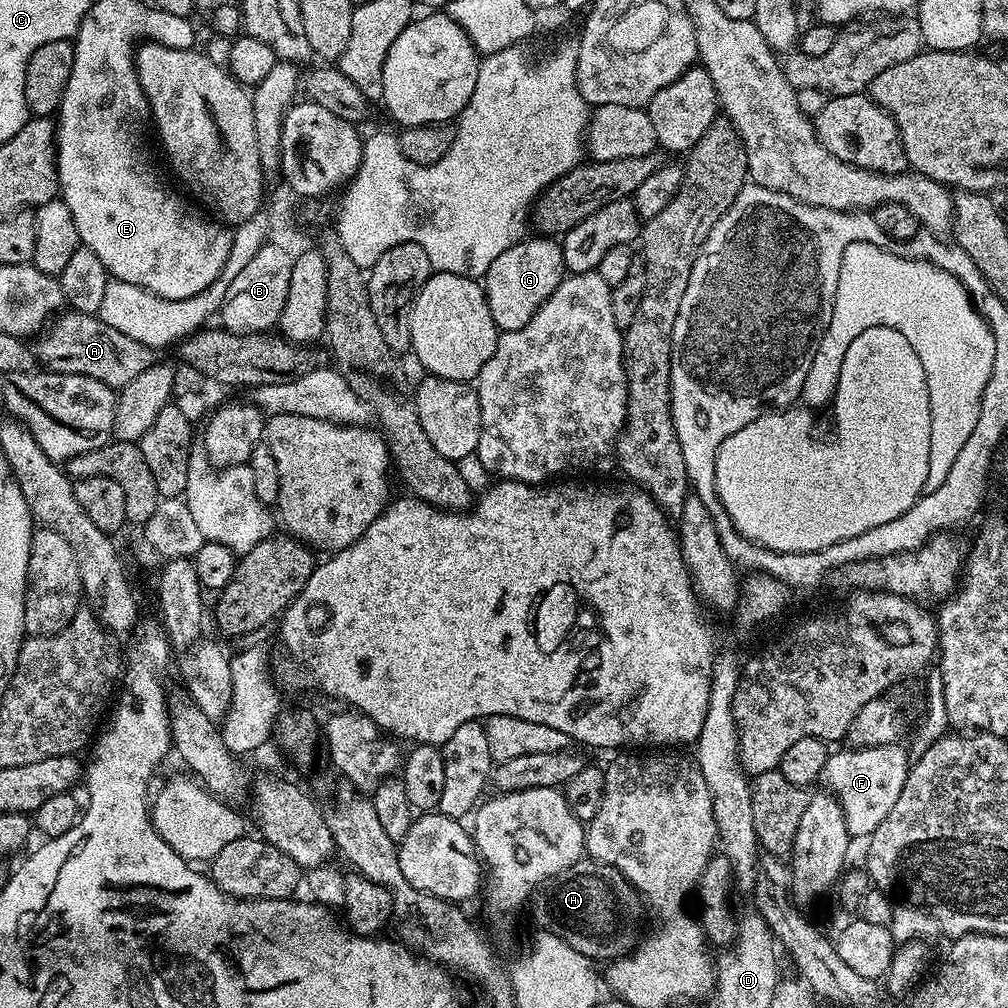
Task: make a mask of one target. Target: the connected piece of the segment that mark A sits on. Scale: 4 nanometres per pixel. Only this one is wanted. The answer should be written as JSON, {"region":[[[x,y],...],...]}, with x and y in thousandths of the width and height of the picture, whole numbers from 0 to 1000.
{"region":[[[63,308],[57,313],[45,324],[44,328],[39,330],[34,341],[34,348],[37,358],[47,368],[77,371],[85,375],[93,375],[112,387],[123,385],[125,379],[130,379],[133,375],[137,375],[137,371],[141,371],[141,367],[149,367],[149,363],[156,360],[157,357],[156,346],[145,343],[141,339],[133,339],[133,335],[125,335],[125,331],[120,331],[118,327],[113,327],[113,323],[109,323],[104,317],[100,317],[98,313],[74,308]]]}

